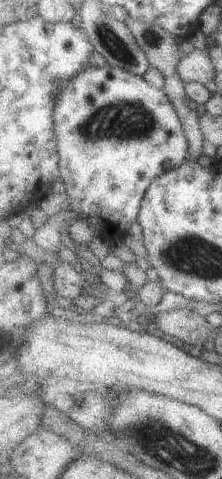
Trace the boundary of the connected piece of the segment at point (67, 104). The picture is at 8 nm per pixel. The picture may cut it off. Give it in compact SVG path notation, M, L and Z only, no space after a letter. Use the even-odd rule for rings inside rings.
M111 64L104 66L88 65L88 67L84 69L84 73L80 73L78 77L74 77L74 79L70 79L70 81L62 81L62 83L60 83L58 97L56 97L55 118L59 145L61 146L62 180L67 186L73 209L76 209L76 213L81 216L81 219L92 223L92 227L98 229L98 231L102 233L102 237L108 242L114 241L115 239L123 239L128 235L130 225L132 225L132 223L139 223L138 219L140 219L145 195L149 192L154 180L162 177L164 173L168 173L170 170L182 167L191 157L191 143L189 134L186 133L185 122L183 122L182 118L178 115L178 110L174 107L174 102L168 97L166 90L154 87L145 76L136 75L136 73L132 73L132 71L126 71L126 69L114 67Z

